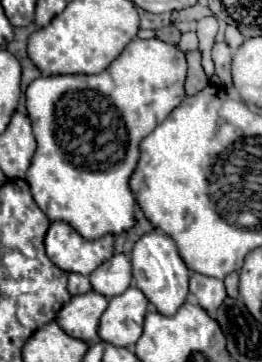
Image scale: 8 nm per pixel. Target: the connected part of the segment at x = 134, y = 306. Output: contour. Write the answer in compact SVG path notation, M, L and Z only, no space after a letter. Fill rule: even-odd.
M137 286L111 298L99 322L99 338L115 346L133 346L141 338L147 304L149 300Z

